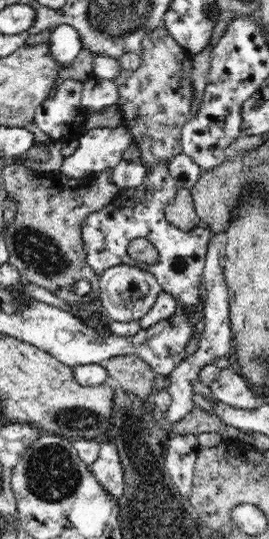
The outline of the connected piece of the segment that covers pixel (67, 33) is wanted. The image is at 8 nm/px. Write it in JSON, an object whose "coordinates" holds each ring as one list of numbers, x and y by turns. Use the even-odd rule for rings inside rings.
{"coordinates":[[69,25,58,26,51,33,51,39,48,42,53,49,52,55,61,63,61,73,58,83,65,80,68,76,68,70,75,61,75,57,79,55,82,49,81,38,79,32]]}

